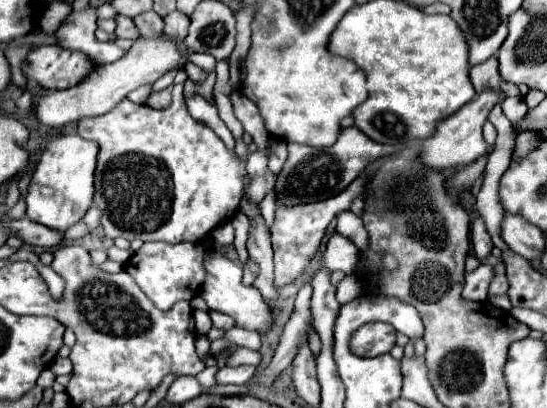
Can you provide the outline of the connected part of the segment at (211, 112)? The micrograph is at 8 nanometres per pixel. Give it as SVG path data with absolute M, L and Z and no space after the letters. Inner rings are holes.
M195 94L195 96L189 96L185 98L185 104L187 104L187 112L199 120L199 122L205 122L209 128L213 128L213 132L225 142L225 146L233 152L235 148L235 140L231 136L231 132L227 130L227 126L221 122L221 118L217 116L217 108L213 104L209 104L203 96Z

